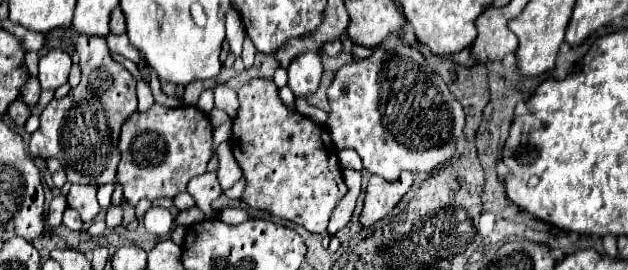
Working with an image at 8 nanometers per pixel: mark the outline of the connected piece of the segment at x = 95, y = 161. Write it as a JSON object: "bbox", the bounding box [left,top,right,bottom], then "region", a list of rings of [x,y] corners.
{"bbox":[28,35,136,185],"region":[[[78,35],[76,37],[76,51],[80,55],[82,81],[64,99],[52,101],[52,105],[48,105],[42,111],[40,127],[36,133],[32,133],[28,149],[34,157],[62,159],[70,183],[92,183],[92,185],[114,183],[116,181],[116,165],[120,161],[120,155],[116,149],[120,129],[124,125],[124,119],[136,111],[136,79],[130,75],[130,71],[126,67],[122,67],[120,63],[116,63],[110,57],[106,39],[102,39],[102,37],[80,37]]]}

